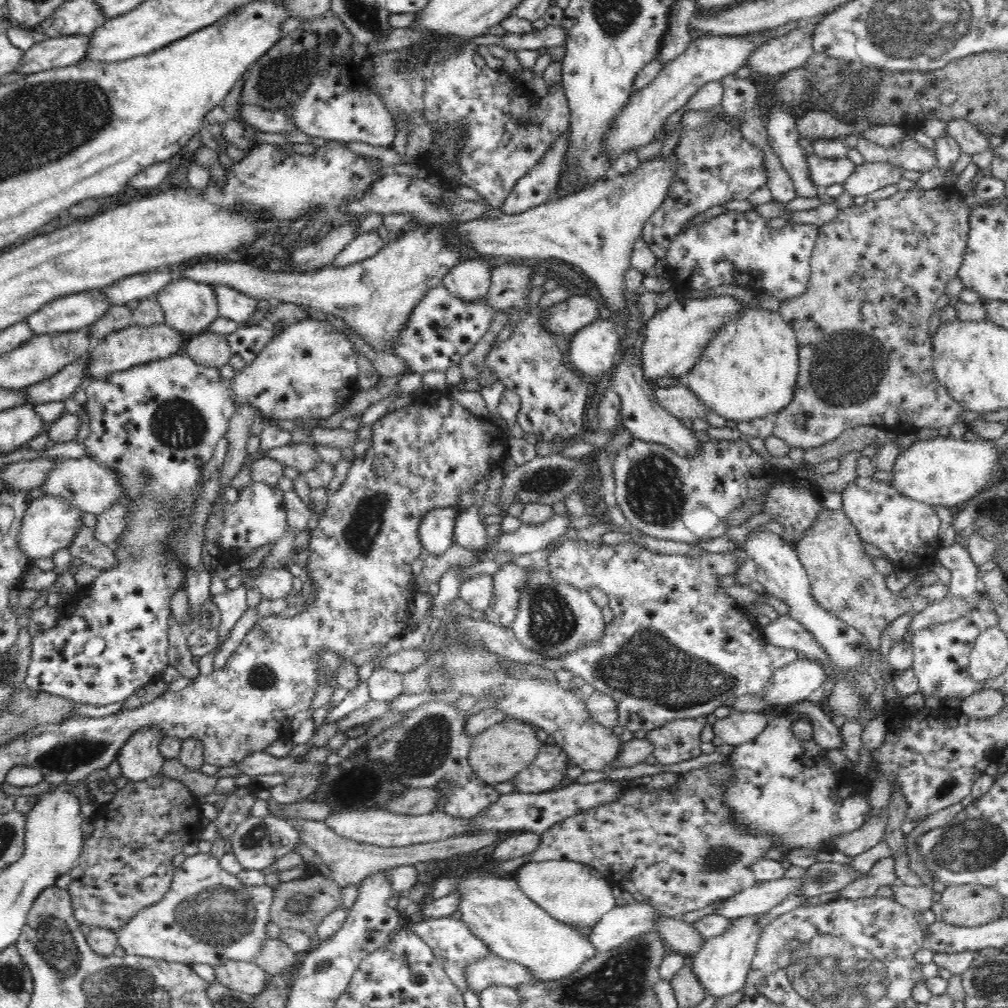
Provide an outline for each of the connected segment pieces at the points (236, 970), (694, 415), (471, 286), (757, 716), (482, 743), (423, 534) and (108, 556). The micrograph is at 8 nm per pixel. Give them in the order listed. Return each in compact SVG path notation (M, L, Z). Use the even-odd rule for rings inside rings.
M228 960L225 964L214 968L216 982L252 996L258 996L262 990L269 986L271 980L255 962Z
M683 382L667 388L654 388L658 403L676 419L704 419L713 428L727 426L727 420L709 410Z
M482 258L466 259L451 268L442 284L452 295L466 302L474 302L488 294L490 288L490 264Z
M731 708L727 717L714 722L713 732L724 744L736 747L760 736L760 732L766 728L767 717L768 715L762 712L742 712Z
M506 717L502 722L487 728L471 738L469 763L474 773L485 783L496 785L506 782L528 768L542 742L536 737L536 728L528 723Z
M456 506L435 508L424 513L418 533L428 554L440 556L453 545L454 527L460 511Z
M82 514L82 526L78 534L72 538L68 550L73 558L78 557L86 565L95 566L99 570L108 570L116 566L116 553L110 546L103 544L94 537L94 530L98 524L97 514Z

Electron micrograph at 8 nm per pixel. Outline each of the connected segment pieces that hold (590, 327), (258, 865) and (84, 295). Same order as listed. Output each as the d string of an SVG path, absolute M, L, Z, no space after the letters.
M594 319L584 328L578 329L569 342L570 363L584 375L595 377L614 368L614 356L620 352L620 328L610 319Z
M274 814L264 817L248 816L236 828L231 838L233 842L233 854L245 870L260 870L264 872L270 869L280 858L288 852L297 850L300 846L300 834L284 818Z
M92 288L45 304L26 323L34 335L75 331L94 324L110 305L102 289Z

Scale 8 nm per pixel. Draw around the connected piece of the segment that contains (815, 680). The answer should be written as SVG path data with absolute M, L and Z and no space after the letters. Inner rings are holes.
M799 657L772 672L762 696L774 705L800 702L824 684L828 673L820 663Z

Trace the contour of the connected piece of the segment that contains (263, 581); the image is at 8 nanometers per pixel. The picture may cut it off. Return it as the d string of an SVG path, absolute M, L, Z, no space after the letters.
M283 568L266 569L257 574L253 581L246 581L243 586L246 588L257 587L262 598L278 600L286 598L292 592L292 578L294 575L289 570Z

